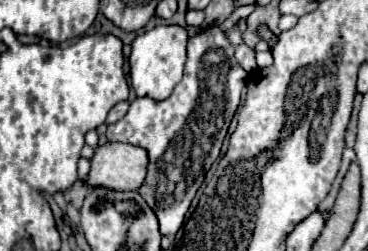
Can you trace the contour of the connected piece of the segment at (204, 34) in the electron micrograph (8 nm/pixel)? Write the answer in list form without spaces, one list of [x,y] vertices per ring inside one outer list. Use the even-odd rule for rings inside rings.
[[[217,25],[199,31],[187,43],[187,63],[181,83],[165,101],[139,97],[127,115],[107,127],[109,141],[131,143],[147,149],[147,177],[139,189],[141,197],[155,209],[163,235],[175,235],[183,225],[185,213],[201,187],[205,173],[219,157],[229,123],[239,107],[247,71],[237,63],[233,45]]]

